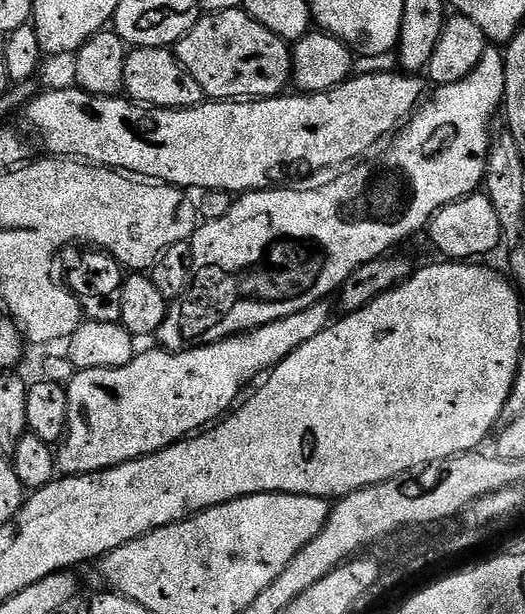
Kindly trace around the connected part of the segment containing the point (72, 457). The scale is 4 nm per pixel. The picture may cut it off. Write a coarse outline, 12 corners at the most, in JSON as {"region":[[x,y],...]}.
{"region":[[334,315],[76,371],[60,473],[165,450]]}

